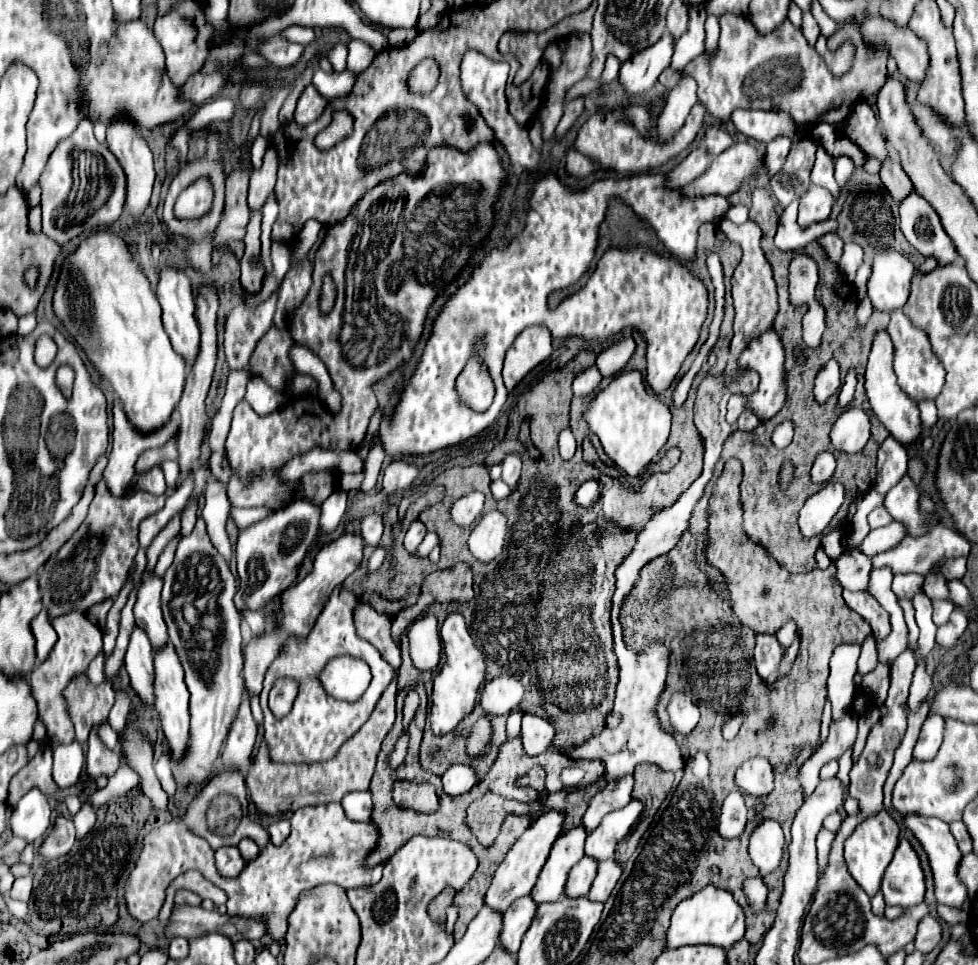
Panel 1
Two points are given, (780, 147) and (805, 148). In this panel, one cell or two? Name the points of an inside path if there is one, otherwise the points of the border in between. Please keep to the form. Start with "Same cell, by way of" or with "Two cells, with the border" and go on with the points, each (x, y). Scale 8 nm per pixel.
Two cells, with the border (771, 177), (775, 176), (783, 167), (783, 164), (785, 164), (793, 142)

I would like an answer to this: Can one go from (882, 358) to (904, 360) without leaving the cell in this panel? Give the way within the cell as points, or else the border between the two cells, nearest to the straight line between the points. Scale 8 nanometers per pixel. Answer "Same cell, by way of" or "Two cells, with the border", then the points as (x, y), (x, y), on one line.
Two cells, with the border (887, 330), (894, 344), (894, 371), (897, 375), (898, 383), (908, 394), (908, 397), (918, 403)

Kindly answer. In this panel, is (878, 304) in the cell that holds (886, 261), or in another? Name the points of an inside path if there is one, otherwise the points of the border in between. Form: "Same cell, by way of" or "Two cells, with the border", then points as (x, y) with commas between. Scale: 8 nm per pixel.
Same cell, by way of (884, 283)

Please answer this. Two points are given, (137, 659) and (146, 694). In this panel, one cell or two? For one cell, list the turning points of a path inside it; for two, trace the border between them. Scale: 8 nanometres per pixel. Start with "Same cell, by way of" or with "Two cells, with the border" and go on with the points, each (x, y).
Same cell, by way of (142, 677)

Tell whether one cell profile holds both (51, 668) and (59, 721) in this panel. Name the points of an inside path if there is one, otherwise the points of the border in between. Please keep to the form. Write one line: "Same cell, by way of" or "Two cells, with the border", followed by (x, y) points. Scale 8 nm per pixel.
Same cell, by way of (51, 695)

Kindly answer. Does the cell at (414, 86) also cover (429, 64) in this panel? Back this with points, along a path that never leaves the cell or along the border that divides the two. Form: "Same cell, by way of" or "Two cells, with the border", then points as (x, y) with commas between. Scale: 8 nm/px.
Same cell, by way of (422, 75)

